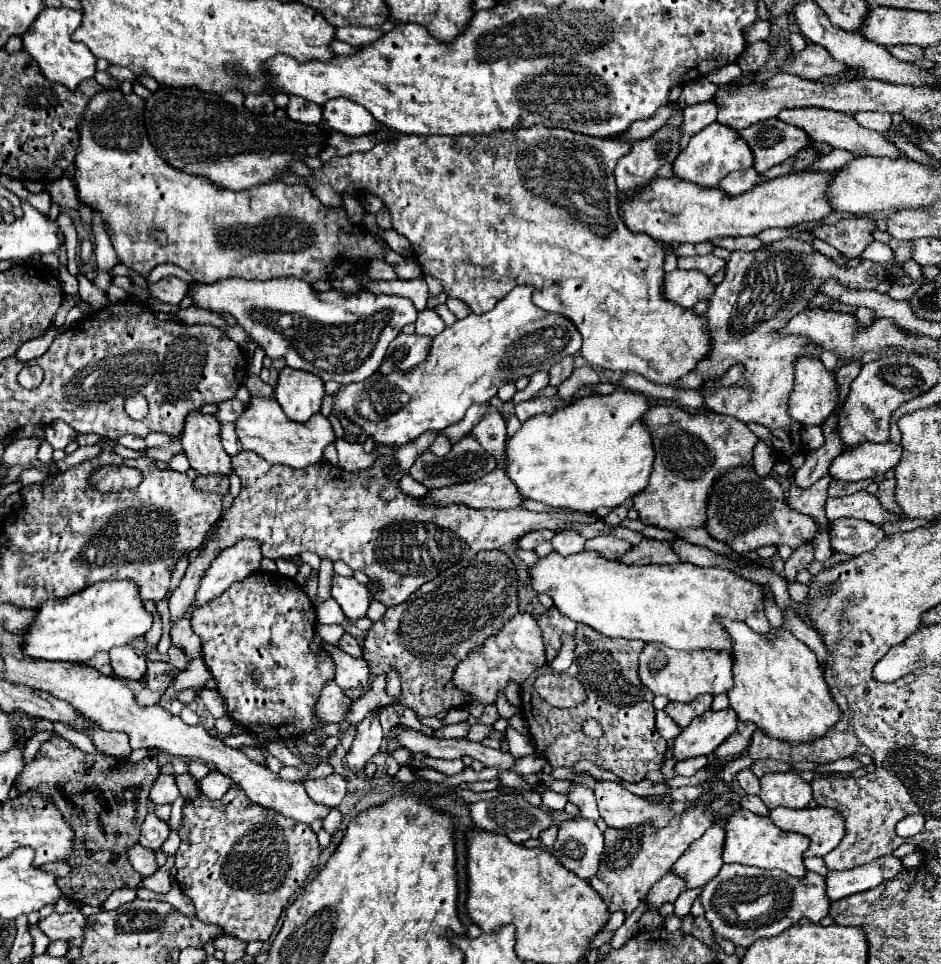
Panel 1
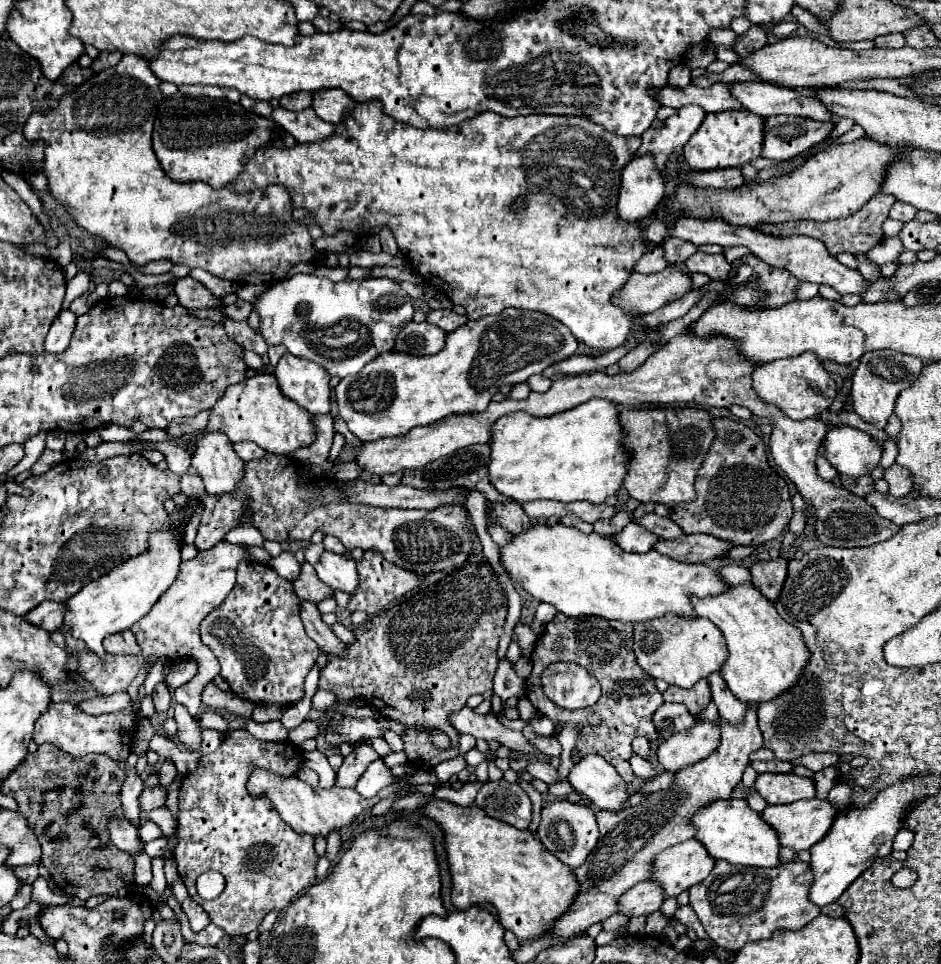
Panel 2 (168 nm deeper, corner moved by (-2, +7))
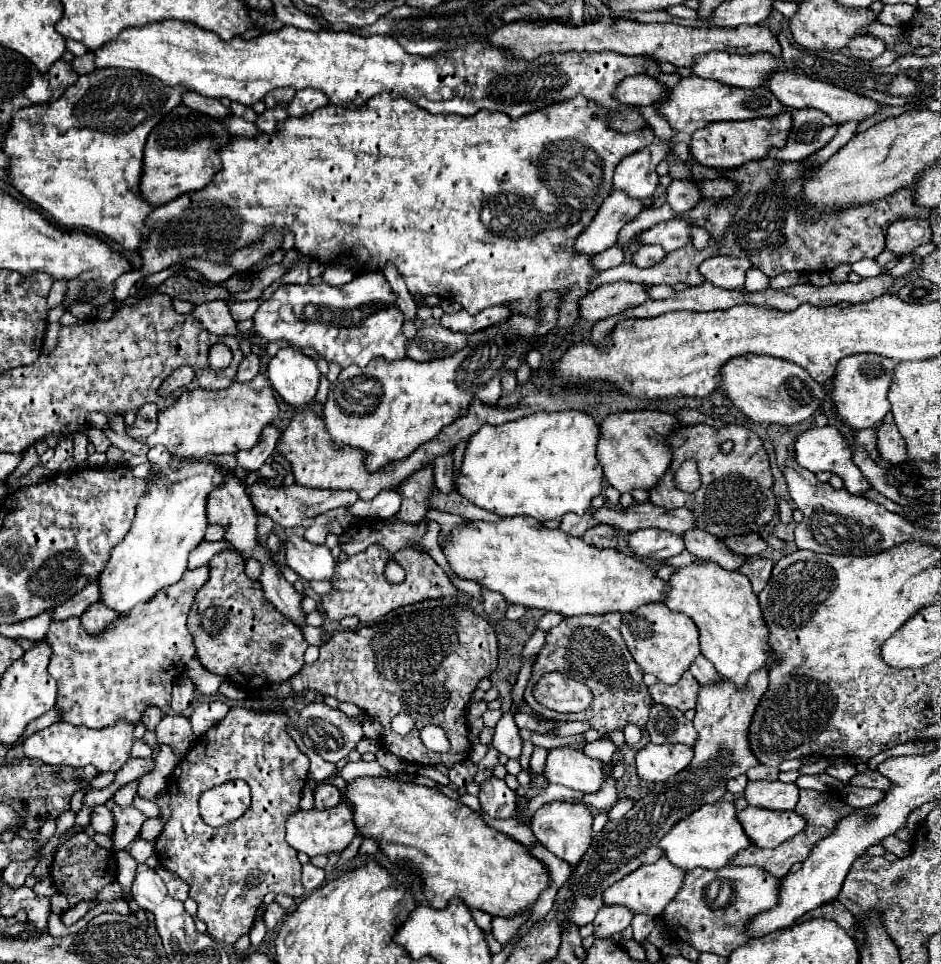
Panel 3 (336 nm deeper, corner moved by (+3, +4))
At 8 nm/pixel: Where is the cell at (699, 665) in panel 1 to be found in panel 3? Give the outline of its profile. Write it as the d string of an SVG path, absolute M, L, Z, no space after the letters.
M663 603L643 605L631 613L625 613L621 623L621 635L643 673L651 673L667 685L677 683L701 653L699 631L693 619L683 613L669 611Z

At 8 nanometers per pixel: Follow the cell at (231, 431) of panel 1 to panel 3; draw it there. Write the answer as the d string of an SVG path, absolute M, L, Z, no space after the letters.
M267 427L267 431L263 431L263 439L253 449L237 453L239 467L243 467L245 471L257 471L271 457L279 437L281 437L281 431L277 427Z

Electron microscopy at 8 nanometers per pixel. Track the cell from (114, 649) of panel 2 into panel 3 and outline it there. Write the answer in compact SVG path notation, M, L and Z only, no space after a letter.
M93 603L93 605L81 615L83 629L85 629L89 635L99 635L99 633L107 631L107 629L115 623L115 619L117 619L115 611L107 609L103 603Z

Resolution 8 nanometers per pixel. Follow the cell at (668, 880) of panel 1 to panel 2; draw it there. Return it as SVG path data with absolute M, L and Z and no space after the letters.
M644 880L632 886L628 892L624 892L616 902L620 914L634 918L634 916L648 916L656 912L664 902L664 896L660 896L660 888L656 888L656 884Z

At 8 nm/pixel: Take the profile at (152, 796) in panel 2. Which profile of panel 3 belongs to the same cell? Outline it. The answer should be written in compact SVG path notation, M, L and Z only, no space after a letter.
M129 805L129 807L113 807L113 817L115 817L115 831L113 831L113 851L125 849L129 847L137 835L139 829L143 825L143 821L147 819L137 807Z

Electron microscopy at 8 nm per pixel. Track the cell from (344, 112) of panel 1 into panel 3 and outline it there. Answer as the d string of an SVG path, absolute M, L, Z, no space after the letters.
M311 89L297 91L295 99L289 103L289 115L303 117L303 115L309 115L311 111L327 107L327 105L329 105L329 99L321 91L311 91Z

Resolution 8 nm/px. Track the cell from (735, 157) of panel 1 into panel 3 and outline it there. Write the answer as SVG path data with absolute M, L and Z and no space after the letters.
M789 111L779 117L709 123L709 127L703 127L703 131L695 131L695 135L691 135L689 151L691 151L691 157L699 165L715 167L715 169L735 169L735 167L745 165L747 161L767 157L767 151L771 147L783 147L787 141L789 127L791 127Z

